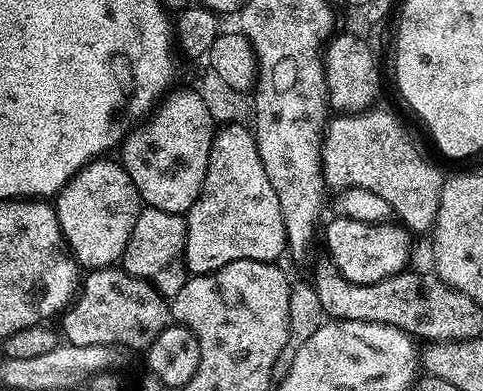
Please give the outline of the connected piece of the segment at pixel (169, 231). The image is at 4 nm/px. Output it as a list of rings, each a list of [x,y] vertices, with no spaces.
[[[141,208],[138,223],[134,223],[134,231],[130,231],[130,243],[126,243],[122,268],[130,275],[150,283],[166,299],[178,295],[190,276],[184,263],[187,230],[187,220],[179,213]]]

